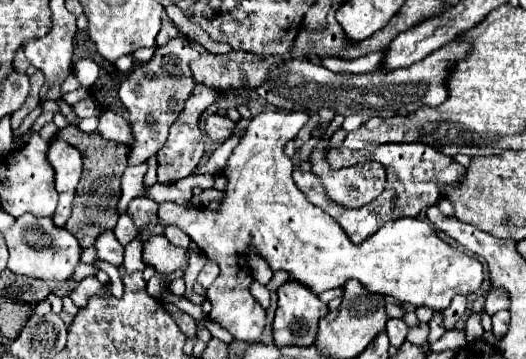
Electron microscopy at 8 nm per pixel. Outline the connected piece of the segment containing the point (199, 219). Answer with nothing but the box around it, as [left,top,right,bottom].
[157,112,483,342]

